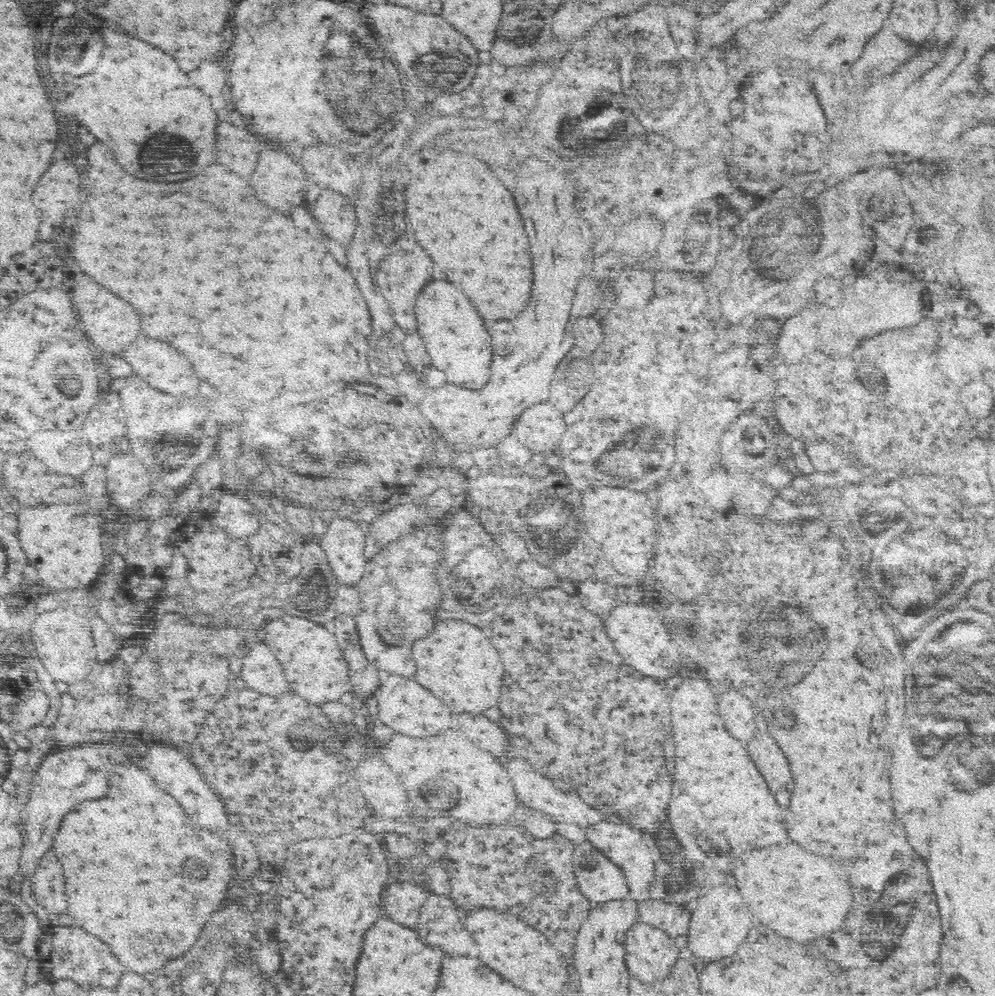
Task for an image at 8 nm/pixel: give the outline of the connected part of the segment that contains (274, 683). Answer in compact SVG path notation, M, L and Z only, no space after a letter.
M263 642L256 643L234 664L235 673L246 686L256 691L276 697L288 686L288 678L284 667L269 646Z

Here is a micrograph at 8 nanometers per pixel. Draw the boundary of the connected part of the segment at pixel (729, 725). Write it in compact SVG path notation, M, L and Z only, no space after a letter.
M734 688L716 692L715 703L724 730L738 740L750 740L756 734L753 706Z

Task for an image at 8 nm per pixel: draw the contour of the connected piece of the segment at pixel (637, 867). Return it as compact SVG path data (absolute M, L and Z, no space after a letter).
M603 816L602 818L584 826L586 840L601 850L612 862L615 862L624 873L628 881L629 892L627 898L635 900L637 903L651 900L649 889L654 880L654 854L648 850L646 842L640 838L638 830L634 827L620 823L612 817Z

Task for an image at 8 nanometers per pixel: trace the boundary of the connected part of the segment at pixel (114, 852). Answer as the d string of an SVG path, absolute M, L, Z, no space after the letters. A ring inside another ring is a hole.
M126 763L119 765L117 768L118 774L110 774L110 776L120 776L120 778L114 782L112 790L110 790L110 794L108 794L106 798L90 800L90 802L81 801L82 804L78 803L76 808L68 810L66 816L64 816L64 820L60 822L60 828L58 828L56 836L54 836L52 850L56 852L56 858L58 858L60 864L62 864L62 872L64 872L64 880L66 880L68 916L76 922L77 927L82 927L90 934L98 936L100 940L104 940L110 952L120 960L120 964L124 964L124 966L128 966L128 968L132 968L132 970L136 970L136 972L140 970L140 973L144 973L155 980L168 969L174 967L178 963L178 960L183 960L188 954L193 952L197 946L192 946L192 948L188 948L188 946L196 940L198 930L204 928L204 930L200 932L200 938L196 940L196 944L200 944L203 939L202 936L205 937L207 935L206 932L209 930L206 930L206 928L211 928L219 922L226 909L234 902L234 898L232 898L232 896L234 896L234 892L232 892L232 886L234 886L234 884L232 884L232 880L236 878L236 872L233 868L233 854L228 838L221 837L217 832L203 829L198 825L188 826L188 824L192 824L193 820L184 814L182 807L172 796L166 794L156 786L154 786L154 788L152 788L152 786L144 788L146 778L142 778L142 776L146 776L147 774L147 771L144 772L144 770L146 770L145 768L127 765ZM170 830L172 830L172 840L152 840L152 838L164 838L164 834L170 834ZM210 914L212 914L212 922L210 922L210 926L206 926L204 922L208 920Z

